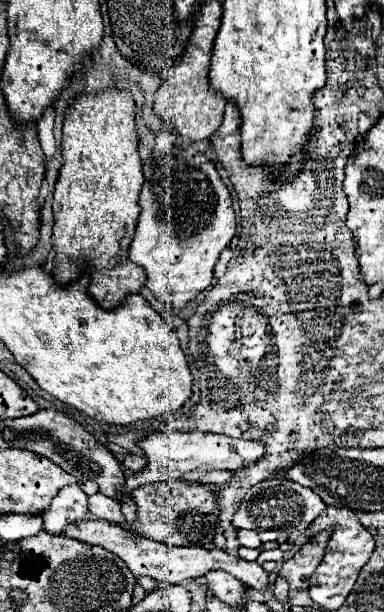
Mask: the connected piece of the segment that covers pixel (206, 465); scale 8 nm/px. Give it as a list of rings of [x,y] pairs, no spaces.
[[[178,430],[152,432],[146,438],[142,438],[138,446],[144,450],[148,458],[148,466],[146,466],[146,472],[140,472],[126,480],[124,492],[128,494],[142,484],[158,482],[158,480],[174,480],[192,470],[212,472],[212,470],[248,468],[266,456],[266,446],[262,442],[238,440],[238,438],[230,438],[224,434],[212,434],[212,432],[178,432]]]

